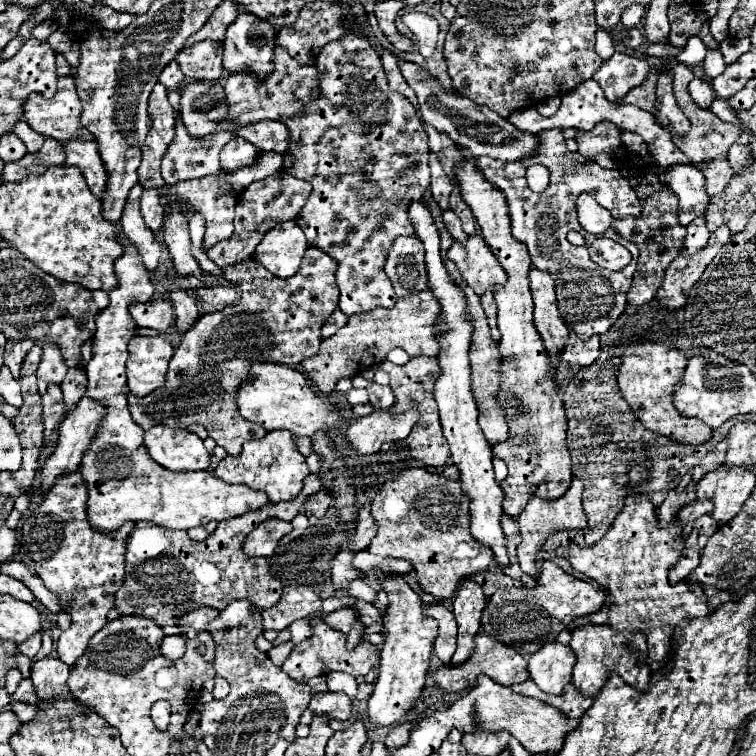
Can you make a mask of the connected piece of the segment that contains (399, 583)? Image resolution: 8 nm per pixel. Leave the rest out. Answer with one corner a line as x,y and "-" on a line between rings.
384,573
380,579
382,589
388,595
388,607
382,611
382,627
386,635
386,643
380,651
380,671
376,679
376,689
368,699
368,717
370,729
380,725
392,725
402,719
402,715
414,705
424,687
424,677
428,671
428,659
438,635
436,619
424,615
424,607
428,607
420,593
416,593
404,579
402,573

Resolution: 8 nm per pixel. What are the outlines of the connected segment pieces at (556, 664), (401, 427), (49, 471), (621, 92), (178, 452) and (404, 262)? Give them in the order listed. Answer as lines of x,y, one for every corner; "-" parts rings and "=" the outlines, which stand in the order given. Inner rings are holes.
552,641
532,655
528,663
528,671
532,681
544,693
561,695
564,685
572,681
574,663
576,663
574,651
568,645
560,645
=
410,407
408,411
402,413
394,413
392,409
374,409
370,415
356,419
348,427
346,437
356,453
368,455
380,451
380,445
384,441
406,439
416,421
418,421
416,407
=
84,395
80,399
80,403
66,415
66,419
60,425
60,437
58,437
58,447
56,451
46,459
44,467
42,467
42,491
48,491
54,483
56,477
62,475
64,471
76,471
80,467
82,461
82,453
88,449
88,445
92,443
94,435
96,435
96,427
100,427
100,419
104,417
104,407
100,407
100,403
96,403
94,399
88,399
88,395
=
614,53
608,61
602,63
592,79
600,83
608,99
620,101
632,87
640,85
646,79
648,69
650,65
646,59
=
156,425
146,431
144,445
152,459
170,471
202,471
212,463
202,439
186,429
=
416,235
398,237
392,243
392,249
386,257
384,271
394,285
398,297
412,297
424,291
426,281
426,263
424,263
424,245

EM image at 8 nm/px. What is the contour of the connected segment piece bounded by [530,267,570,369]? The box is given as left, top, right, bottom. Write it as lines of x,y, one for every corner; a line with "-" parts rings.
536,267
530,269
530,291
534,297
534,325
544,339
546,351
552,355
552,369
558,367
558,355
568,341
568,327
560,317
556,293
554,293
554,273
540,271

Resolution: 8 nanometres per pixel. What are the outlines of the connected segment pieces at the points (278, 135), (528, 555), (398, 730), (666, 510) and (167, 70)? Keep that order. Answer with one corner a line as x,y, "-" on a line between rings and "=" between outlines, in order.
260,121
250,127
238,127
238,137
254,143
260,151
284,153
288,149
288,127
282,121
=
574,477
570,489
560,499
540,499
540,497
532,495
528,499
526,507
522,509
522,513
518,515
518,527
520,527
520,535
522,535
522,543
516,549
518,551
518,563
520,563
524,573
534,577
536,553
540,551
542,543
546,541
546,537
550,533
554,533
558,529
586,529
586,515
582,509
582,479
=
404,721
404,723
396,725
396,727
388,733
388,737
386,737
386,747
388,747
390,751
394,751
396,747
404,745
404,743
408,741
408,731
410,731
410,727
412,727
412,721
=
690,481
688,487
684,487
684,491
670,491
670,493
668,493
668,497
664,499
662,507
656,509
656,515
658,515
658,519
660,519
660,527
666,527
666,525
670,523
670,519
678,513
678,509
680,509
682,505
686,505
686,503
690,503
690,501
696,499
694,487
696,487
696,483
=
172,59
172,63
168,63
168,67
164,67
164,71
160,73
160,83
166,89
174,89
184,81
184,73
180,71
180,65
176,63
176,59

